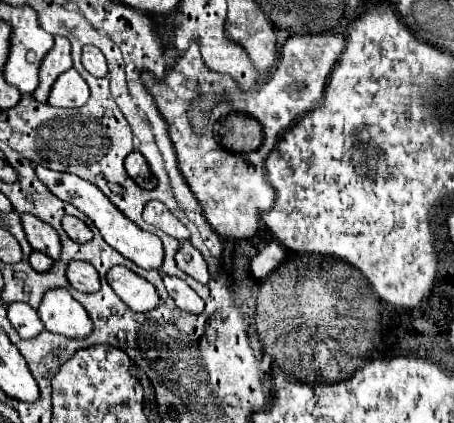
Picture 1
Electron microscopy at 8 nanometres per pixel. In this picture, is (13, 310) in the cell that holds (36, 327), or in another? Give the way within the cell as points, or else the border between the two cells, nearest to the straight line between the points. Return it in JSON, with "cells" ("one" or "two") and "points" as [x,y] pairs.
{"cells":"one","points":[[25,316]]}

